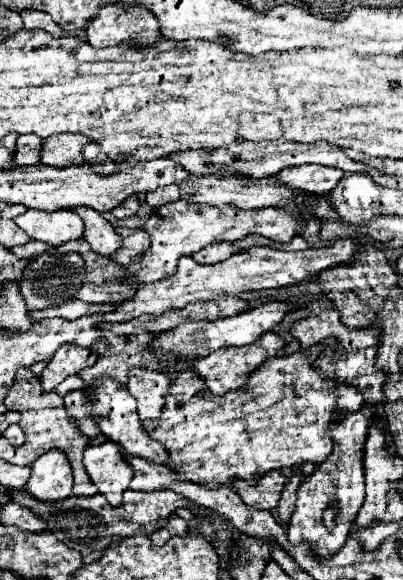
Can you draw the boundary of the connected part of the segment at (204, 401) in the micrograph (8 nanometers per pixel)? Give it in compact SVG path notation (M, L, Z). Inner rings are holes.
M329 338L322 345L311 346L311 350L265 361L265 365L255 371L255 377L251 379L247 389L235 393L231 391L223 397L215 397L205 380L194 371L183 371L177 375L165 395L165 407L161 411L161 417L153 421L143 421L143 427L149 435L153 435L155 441L165 447L165 451L169 453L167 467L179 475L179 481L191 481L207 489L219 489L221 485L229 485L235 479L251 483L269 471L293 467L297 463L321 465L333 451L329 423L345 419L347 413L359 411L365 403L363 395L355 387L347 383L337 383L327 375L321 377L321 373L311 367L321 349L334 341L337 343L335 338Z

